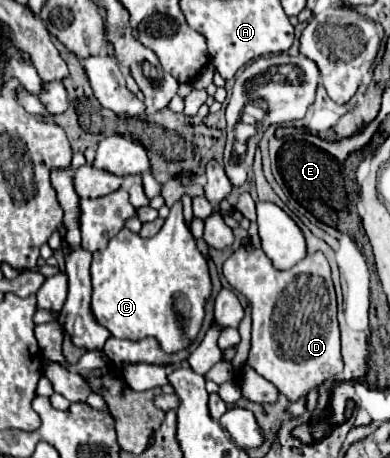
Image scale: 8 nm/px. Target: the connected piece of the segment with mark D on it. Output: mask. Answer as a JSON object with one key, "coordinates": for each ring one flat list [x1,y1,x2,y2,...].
{"coordinates":[[245,237,241,247,223,263,229,285,251,303,253,333,247,365,269,379,289,401,299,401,325,381,325,371,339,373,343,369,329,263,323,253,313,253,293,269,277,271,267,255,261,249,249,249,249,243]]}

